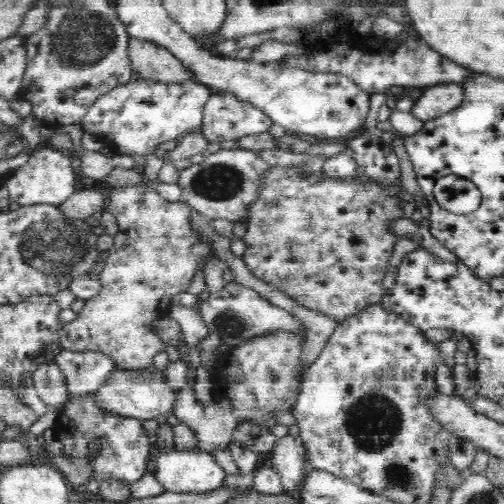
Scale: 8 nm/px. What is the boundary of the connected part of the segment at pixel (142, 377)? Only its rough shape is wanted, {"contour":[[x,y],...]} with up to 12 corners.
{"contour":[[116,369],[94,393],[101,410],[140,421],[177,394],[152,369]]}

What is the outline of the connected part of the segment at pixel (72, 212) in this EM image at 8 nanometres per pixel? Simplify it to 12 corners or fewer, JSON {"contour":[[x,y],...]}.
{"contour":[[93,189],[78,190],[58,209],[68,218],[102,212],[106,198]]}

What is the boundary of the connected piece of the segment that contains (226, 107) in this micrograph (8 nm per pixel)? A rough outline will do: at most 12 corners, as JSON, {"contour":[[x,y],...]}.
{"contour":[[214,91],[200,126],[208,142],[268,132],[272,120],[230,91]]}

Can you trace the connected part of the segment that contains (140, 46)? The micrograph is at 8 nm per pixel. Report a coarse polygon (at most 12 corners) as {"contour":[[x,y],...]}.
{"contour":[[130,37],[133,70],[166,84],[192,80],[193,72],[166,48]]}

